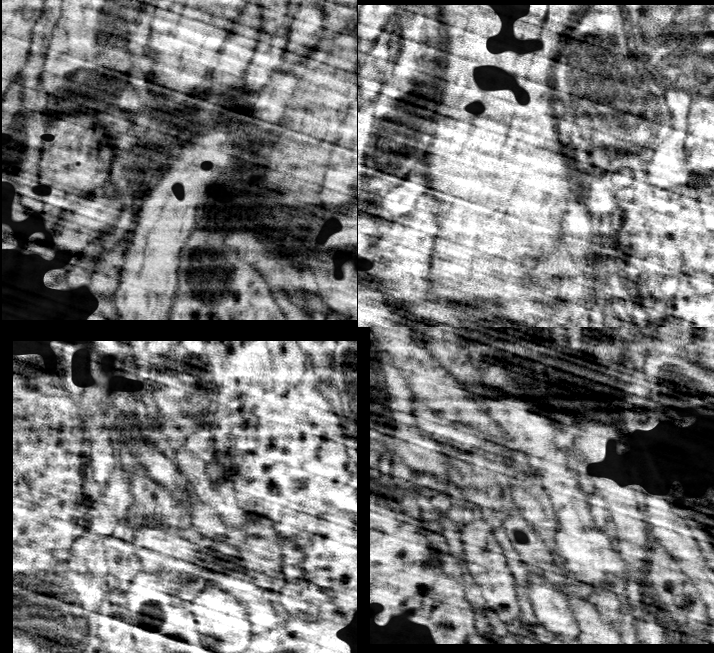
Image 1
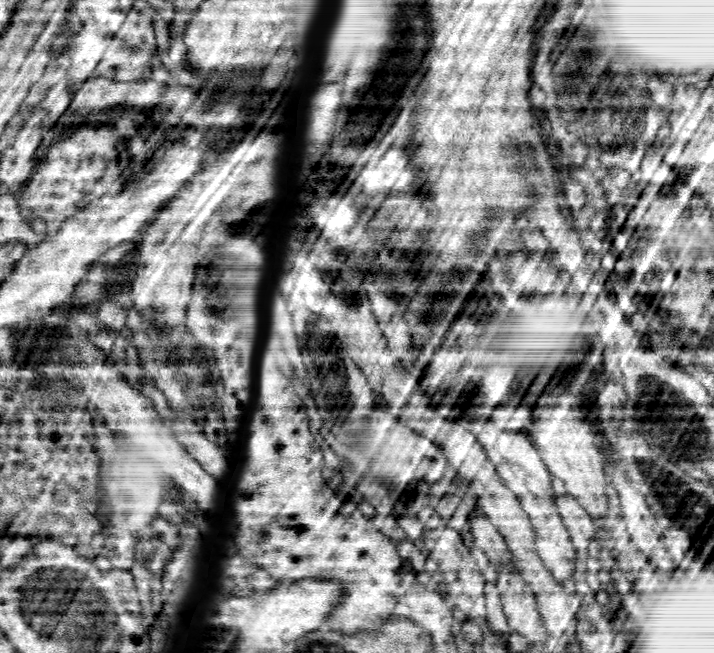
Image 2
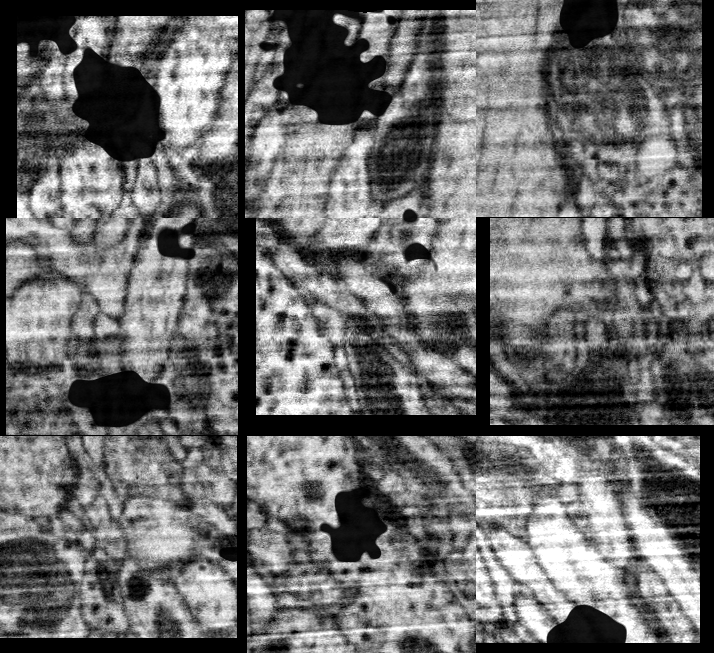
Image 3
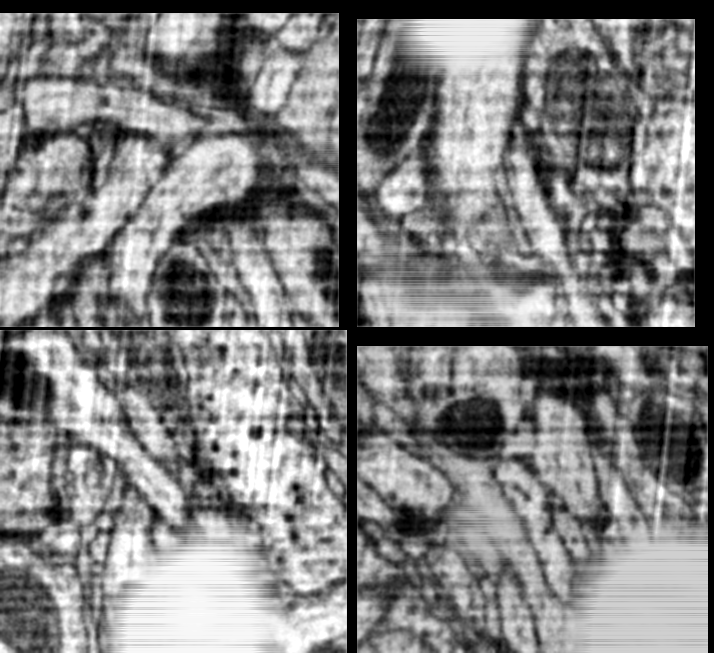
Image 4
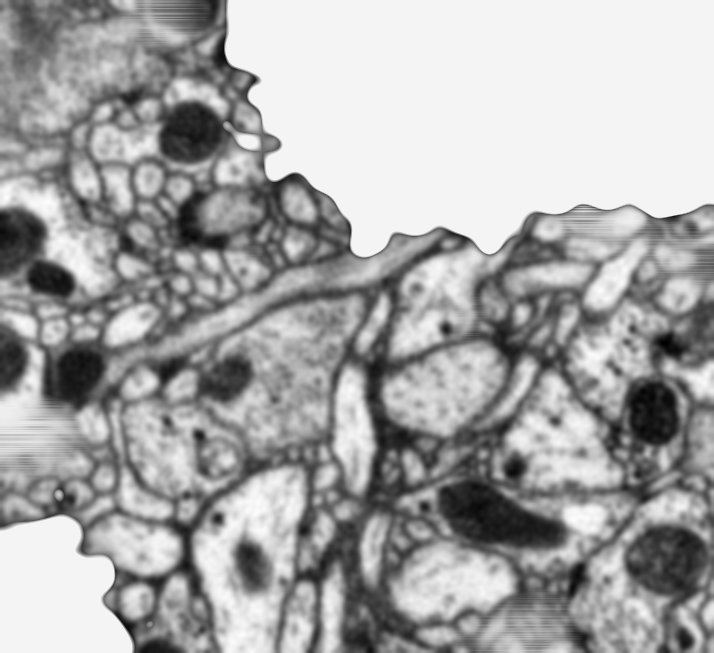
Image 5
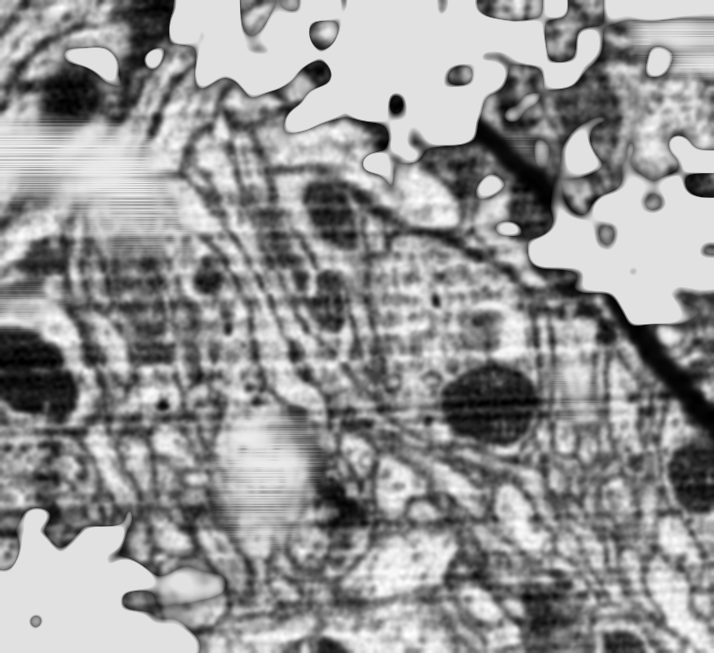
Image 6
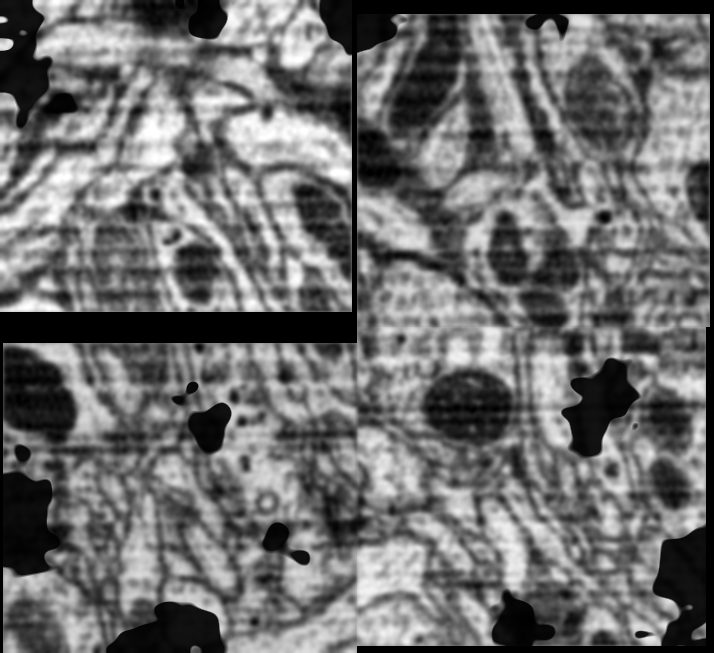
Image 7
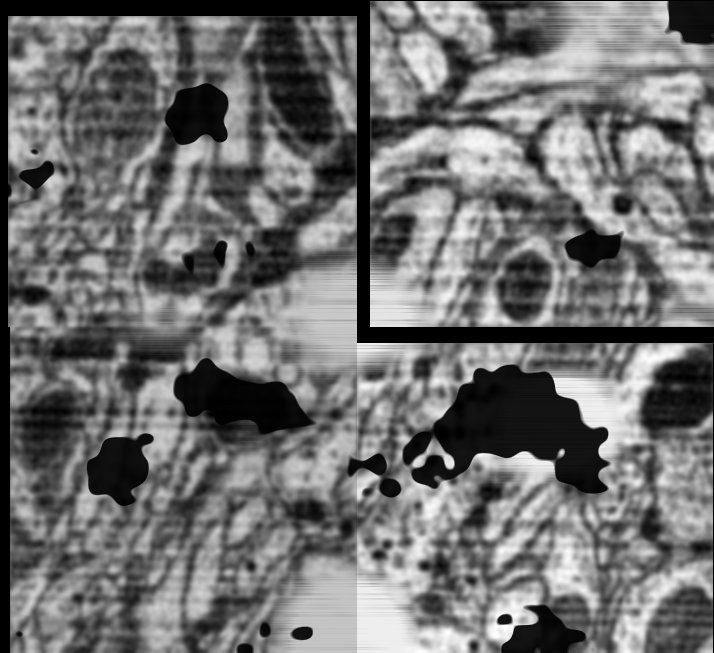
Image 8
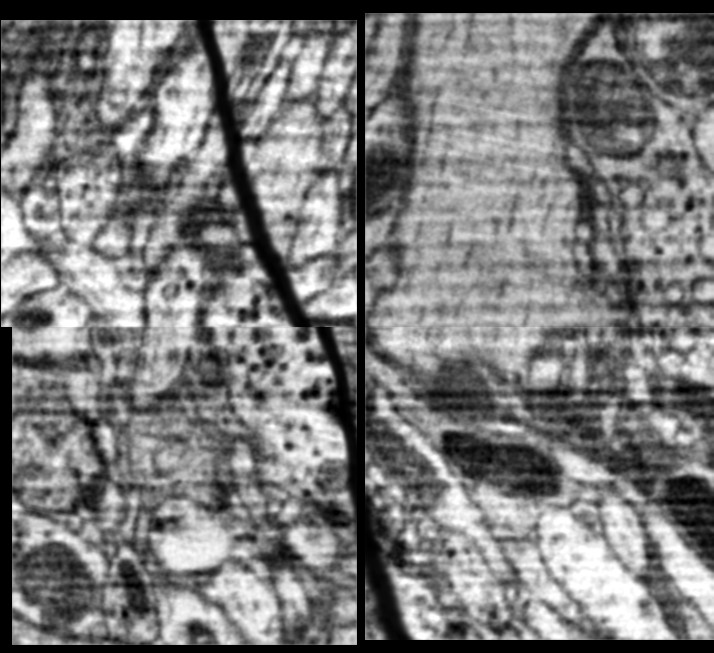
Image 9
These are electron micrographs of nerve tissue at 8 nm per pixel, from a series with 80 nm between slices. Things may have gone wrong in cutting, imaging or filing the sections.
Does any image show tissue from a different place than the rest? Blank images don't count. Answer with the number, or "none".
5

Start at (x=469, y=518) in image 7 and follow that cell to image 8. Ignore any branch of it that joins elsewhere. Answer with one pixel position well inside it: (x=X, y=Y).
(x=242, y=519)

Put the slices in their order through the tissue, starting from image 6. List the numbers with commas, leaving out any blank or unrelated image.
6, 7, 8, 4, 2, 1, 3, 9

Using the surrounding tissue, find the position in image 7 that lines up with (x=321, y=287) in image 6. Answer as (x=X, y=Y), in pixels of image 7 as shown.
(x=306, y=280)

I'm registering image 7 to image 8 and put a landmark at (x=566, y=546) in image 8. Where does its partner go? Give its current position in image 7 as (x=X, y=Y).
(x=149, y=546)

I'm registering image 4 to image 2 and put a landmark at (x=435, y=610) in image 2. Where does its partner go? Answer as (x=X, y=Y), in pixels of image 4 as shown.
(x=442, y=632)

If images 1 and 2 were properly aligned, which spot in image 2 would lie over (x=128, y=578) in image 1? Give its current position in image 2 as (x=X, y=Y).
(x=163, y=575)

